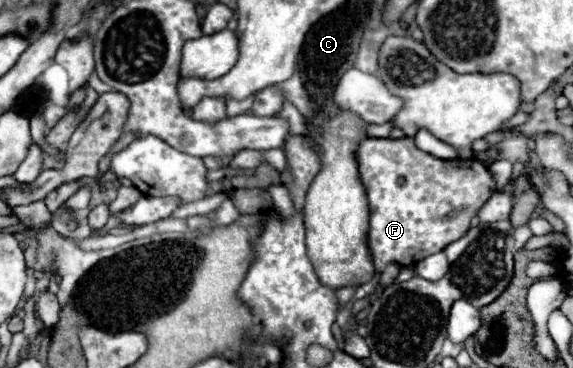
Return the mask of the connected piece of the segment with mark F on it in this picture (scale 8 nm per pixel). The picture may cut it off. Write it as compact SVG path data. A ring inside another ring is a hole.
M364 139L356 149L360 181L366 189L370 203L370 231L368 245L374 261L376 273L382 273L388 263L398 263L400 267L412 267L420 259L442 251L448 243L458 241L470 229L470 219L480 211L480 207L496 193L496 181L490 171L478 159L438 159L430 153L420 151L414 139ZM458 211L456 217L446 217Z

